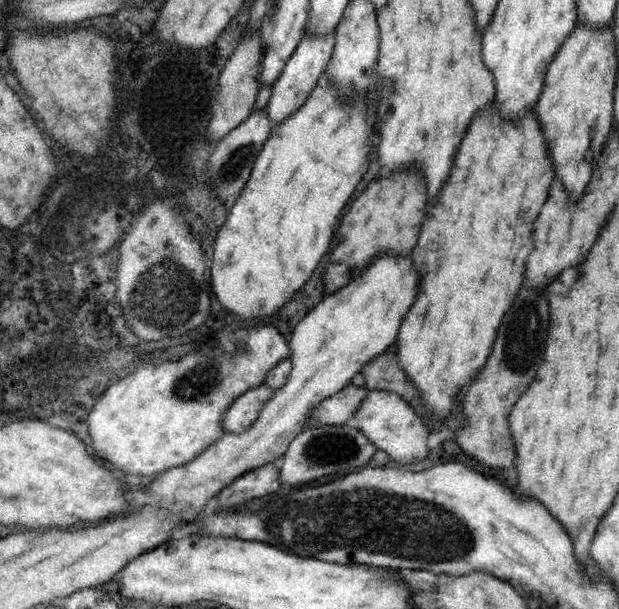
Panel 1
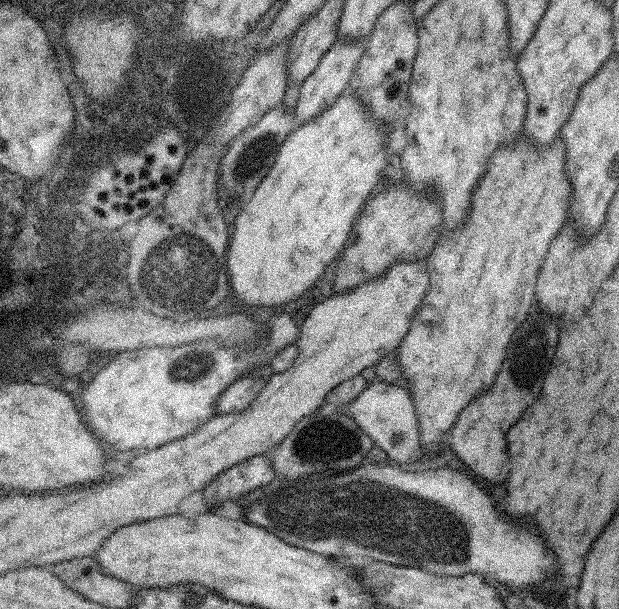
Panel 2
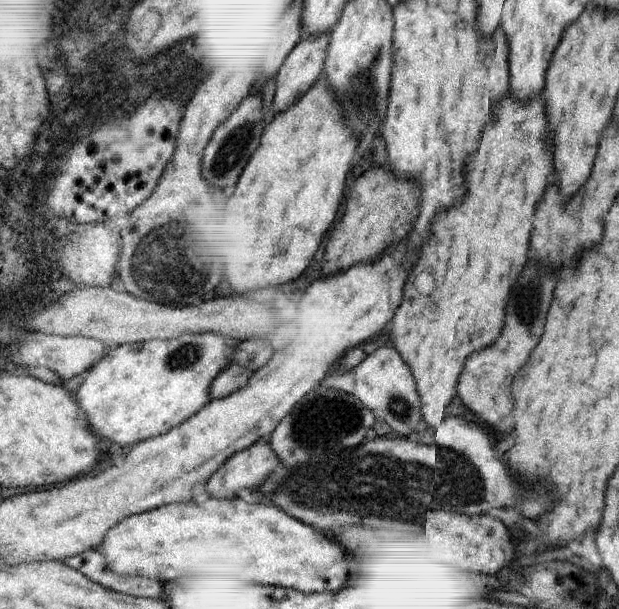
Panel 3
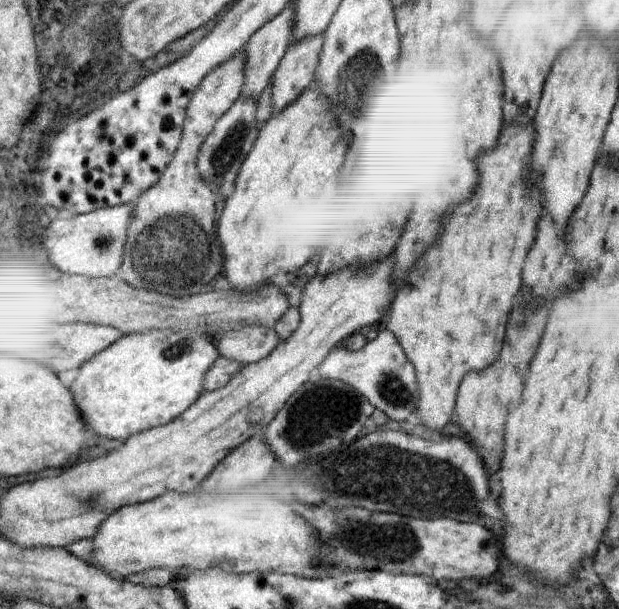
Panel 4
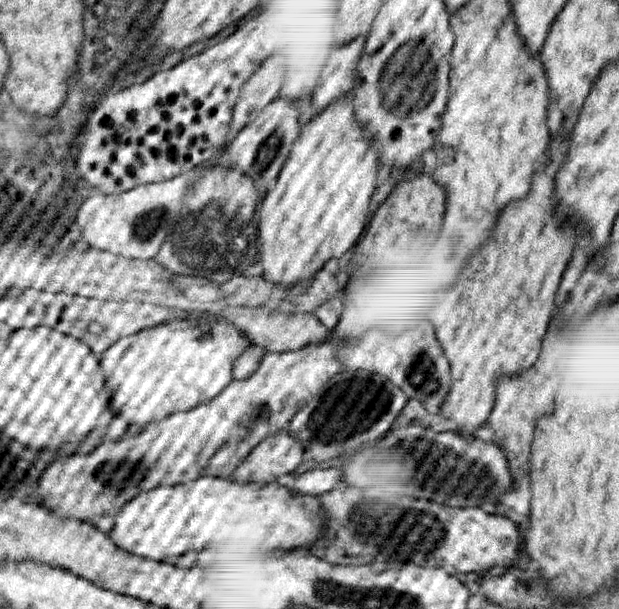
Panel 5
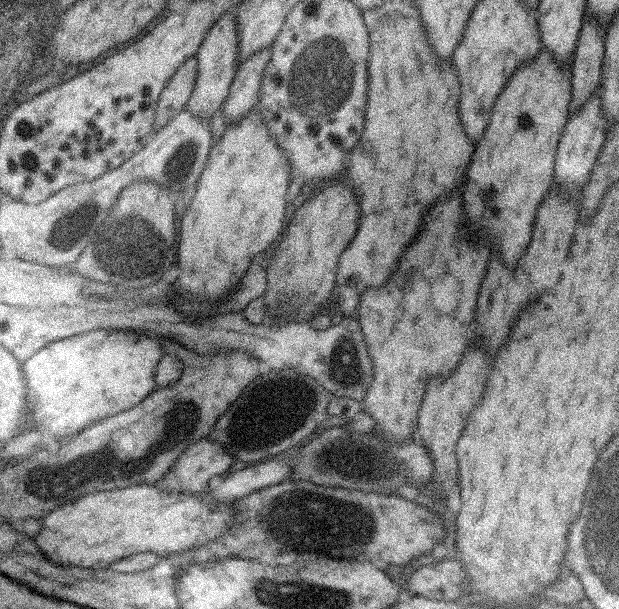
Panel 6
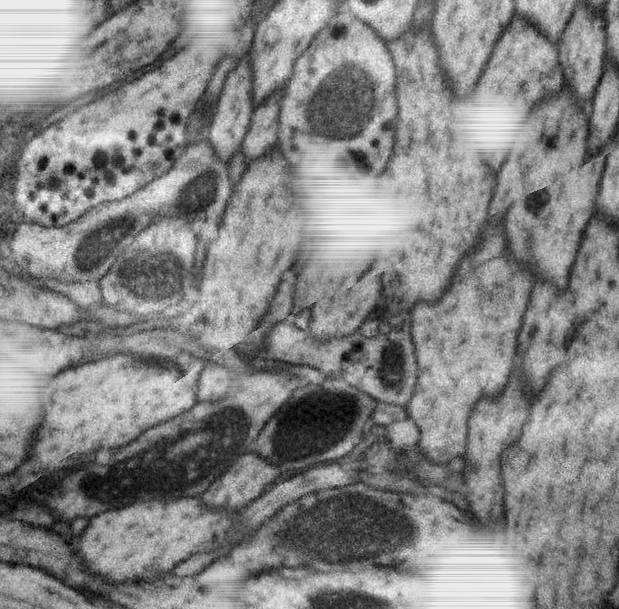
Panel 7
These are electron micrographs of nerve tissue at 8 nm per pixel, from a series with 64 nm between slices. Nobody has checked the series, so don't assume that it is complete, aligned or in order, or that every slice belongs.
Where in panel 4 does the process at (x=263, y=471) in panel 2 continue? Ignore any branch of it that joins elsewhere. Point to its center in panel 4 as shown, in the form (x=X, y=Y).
(x=252, y=462)

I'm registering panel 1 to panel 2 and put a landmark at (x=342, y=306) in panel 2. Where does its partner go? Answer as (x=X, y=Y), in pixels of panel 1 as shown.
(x=328, y=315)

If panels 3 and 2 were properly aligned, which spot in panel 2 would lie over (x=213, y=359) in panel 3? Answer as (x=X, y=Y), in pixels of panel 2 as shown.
(x=212, y=375)

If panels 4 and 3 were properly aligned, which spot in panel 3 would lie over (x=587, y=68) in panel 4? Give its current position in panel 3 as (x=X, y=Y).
(x=589, y=56)

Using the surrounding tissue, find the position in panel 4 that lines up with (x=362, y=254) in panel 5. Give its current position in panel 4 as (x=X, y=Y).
(x=321, y=266)

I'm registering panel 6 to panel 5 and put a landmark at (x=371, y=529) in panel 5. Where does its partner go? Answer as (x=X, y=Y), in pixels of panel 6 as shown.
(x=305, y=526)

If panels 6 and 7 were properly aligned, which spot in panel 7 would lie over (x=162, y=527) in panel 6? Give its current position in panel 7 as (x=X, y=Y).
(x=211, y=533)

